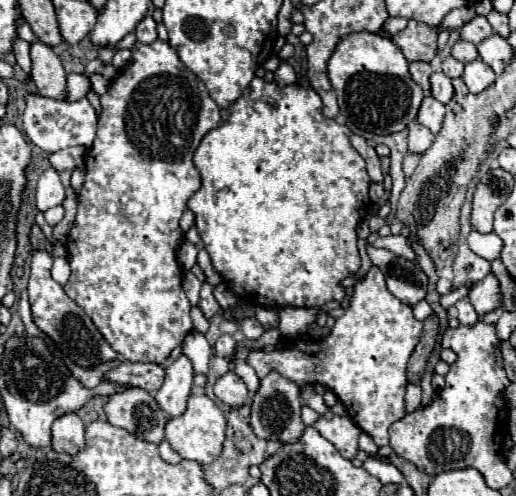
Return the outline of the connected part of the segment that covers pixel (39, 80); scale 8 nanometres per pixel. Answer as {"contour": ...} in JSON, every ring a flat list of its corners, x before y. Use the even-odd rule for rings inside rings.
{"contour":[[36,41,30,45,30,59,32,59,30,79,38,87,38,93,58,101,64,99,66,73,60,57,48,45]]}

